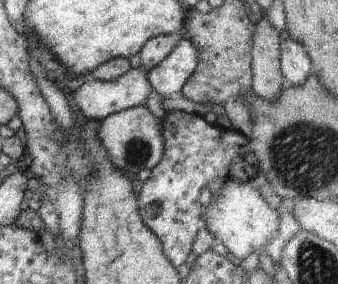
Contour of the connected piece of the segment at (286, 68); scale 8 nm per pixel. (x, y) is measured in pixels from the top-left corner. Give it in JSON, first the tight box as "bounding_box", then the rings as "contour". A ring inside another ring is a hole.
{"bounding_box":[279,39,312,85],"contour":[[[282,39],[280,42],[279,68],[286,85],[300,85],[306,81],[308,73],[312,71],[308,55],[302,51],[298,43],[292,43],[290,39]]]}

